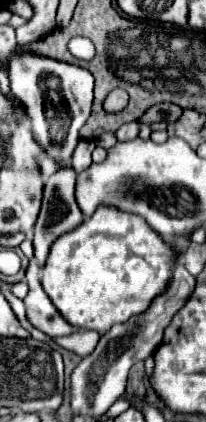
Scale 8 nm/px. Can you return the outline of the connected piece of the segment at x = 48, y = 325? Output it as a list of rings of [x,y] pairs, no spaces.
[[[25,239],[20,248],[29,259],[28,270],[26,270],[26,282],[30,286],[28,296],[24,298],[24,306],[26,306],[26,316],[28,320],[42,332],[46,332],[52,338],[58,336],[70,336],[76,332],[76,328],[72,328],[72,324],[68,324],[64,318],[60,318],[60,312],[56,312],[56,308],[52,308],[52,302],[48,300],[42,284],[40,284],[40,268],[34,264],[34,250],[32,242]]]

